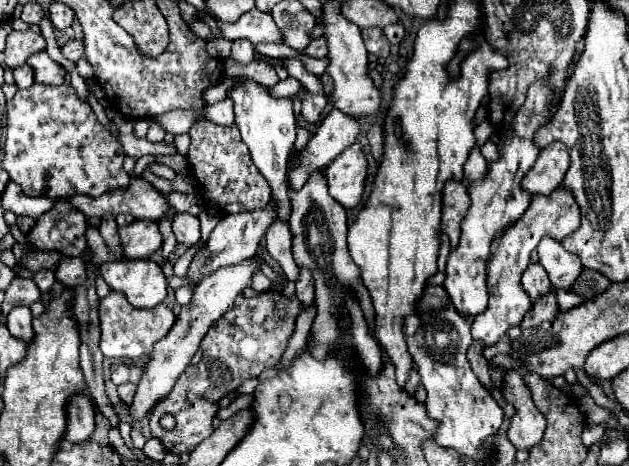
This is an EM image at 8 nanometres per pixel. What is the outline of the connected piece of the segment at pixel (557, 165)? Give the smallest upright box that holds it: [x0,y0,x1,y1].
[522,144,570,194]

